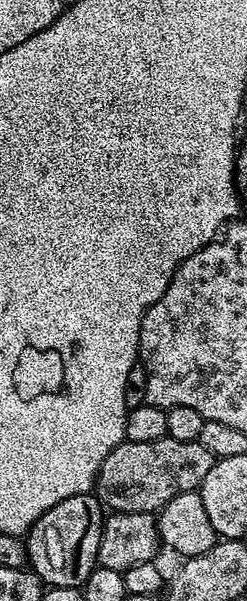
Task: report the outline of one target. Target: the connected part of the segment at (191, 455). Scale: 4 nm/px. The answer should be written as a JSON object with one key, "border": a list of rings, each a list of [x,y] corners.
{"border":[[[169,437],[139,443],[124,441],[119,447],[112,449],[112,453],[108,453],[108,457],[104,457],[104,465],[98,470],[96,494],[111,512],[144,513],[149,511],[157,513],[172,497],[185,491],[198,491],[204,477],[208,477],[208,469],[212,469],[215,461],[214,455],[208,453],[208,449],[204,449],[204,445],[197,442],[176,441]]]}

